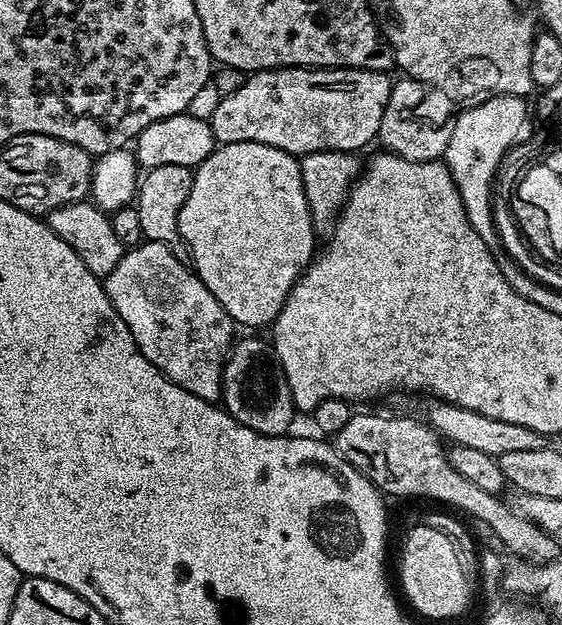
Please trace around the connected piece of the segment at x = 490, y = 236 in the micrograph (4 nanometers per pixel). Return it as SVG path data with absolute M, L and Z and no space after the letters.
M493 95L479 99L473 106L466 108L467 112L462 110L454 116L452 138L449 139L444 163L456 182L456 190L460 190L460 198L464 202L468 222L472 222L472 230L476 230L476 234L484 238L488 250L492 250L492 258L496 258L496 266L500 266L500 274L504 274L507 279L523 276L526 272L510 257L508 250L504 250L504 242L494 221L492 189L503 158L514 145L532 135L532 127L530 128L530 112L526 109L527 101L523 97Z

